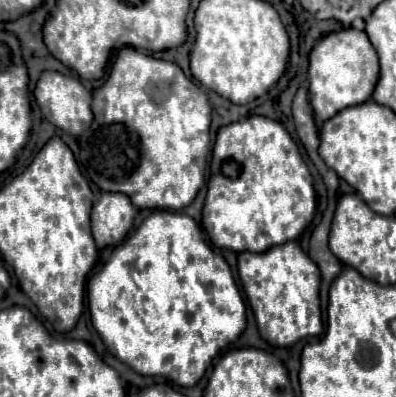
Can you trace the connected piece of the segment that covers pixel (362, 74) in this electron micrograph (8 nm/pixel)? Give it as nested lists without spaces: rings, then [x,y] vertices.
[[[342,28],[322,36],[312,48],[308,60],[308,98],[314,108],[318,126],[336,112],[370,100],[378,78],[378,56],[364,30]]]

